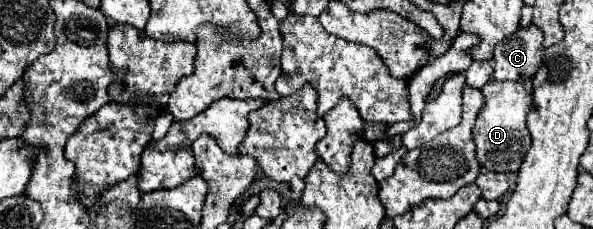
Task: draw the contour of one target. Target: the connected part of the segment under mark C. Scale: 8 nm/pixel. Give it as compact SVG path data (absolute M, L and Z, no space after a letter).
M531 24L503 38L493 52L493 80L531 80L543 64L543 32Z

